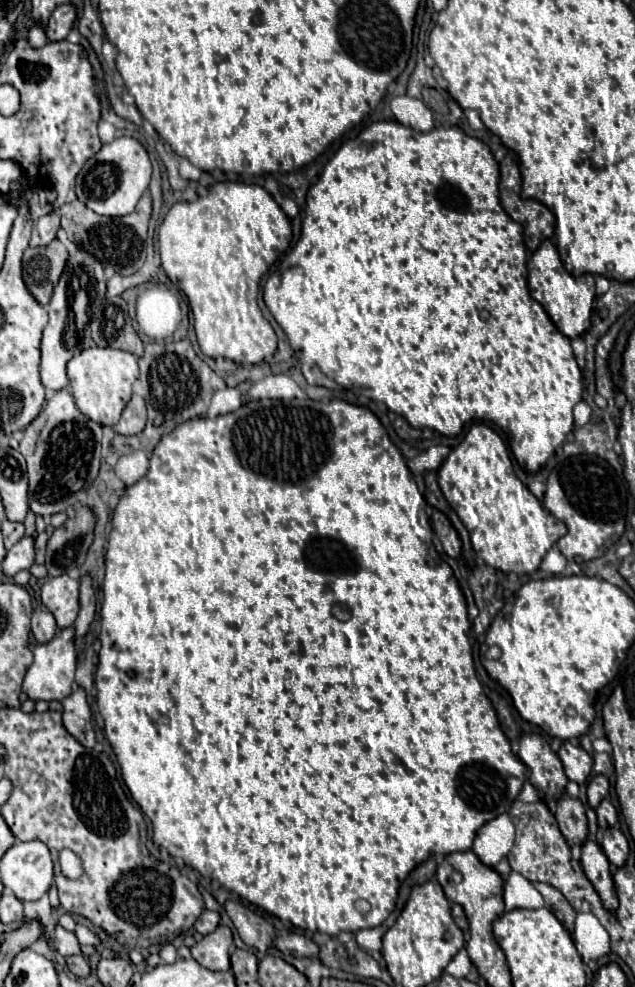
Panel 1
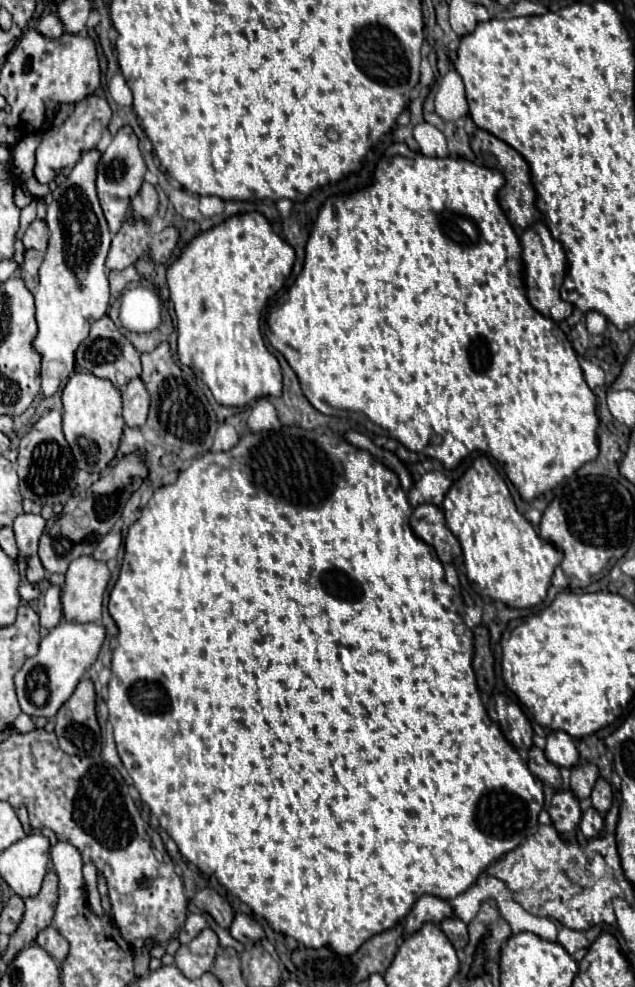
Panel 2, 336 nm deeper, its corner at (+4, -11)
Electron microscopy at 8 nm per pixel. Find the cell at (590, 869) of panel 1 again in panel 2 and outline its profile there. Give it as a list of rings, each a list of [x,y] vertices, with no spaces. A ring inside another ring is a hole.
[[[571,791],[553,793],[551,805],[549,805],[549,815],[551,815],[551,821],[553,821],[559,837],[563,837],[563,841],[577,837],[581,809],[579,809],[579,801],[573,797]]]

